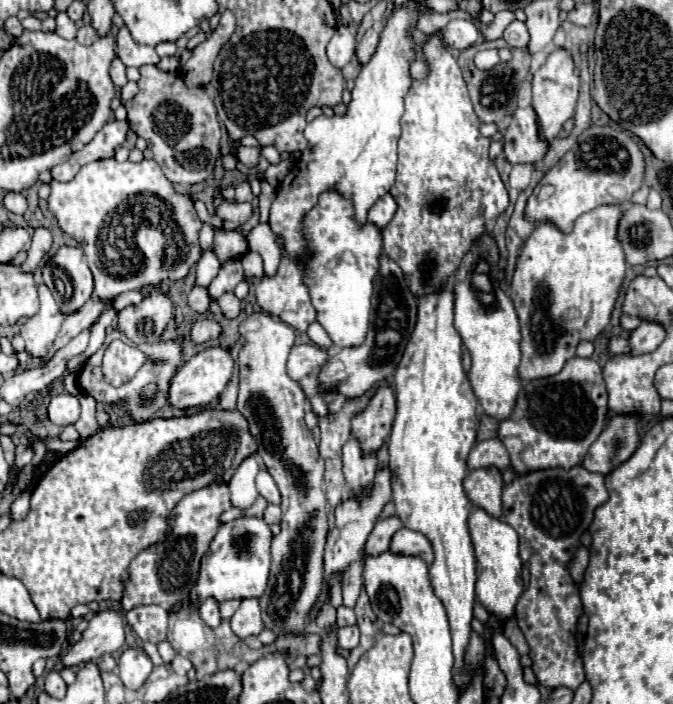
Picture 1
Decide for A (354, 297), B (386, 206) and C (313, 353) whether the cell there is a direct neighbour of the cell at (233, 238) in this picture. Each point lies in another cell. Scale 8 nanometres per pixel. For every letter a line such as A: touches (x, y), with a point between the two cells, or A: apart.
A: apart
B: apart
C: apart

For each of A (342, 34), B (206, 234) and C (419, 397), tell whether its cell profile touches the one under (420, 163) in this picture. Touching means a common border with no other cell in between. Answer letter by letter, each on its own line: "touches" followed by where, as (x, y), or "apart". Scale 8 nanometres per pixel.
A: apart
B: apart
C: touches (433, 291)

